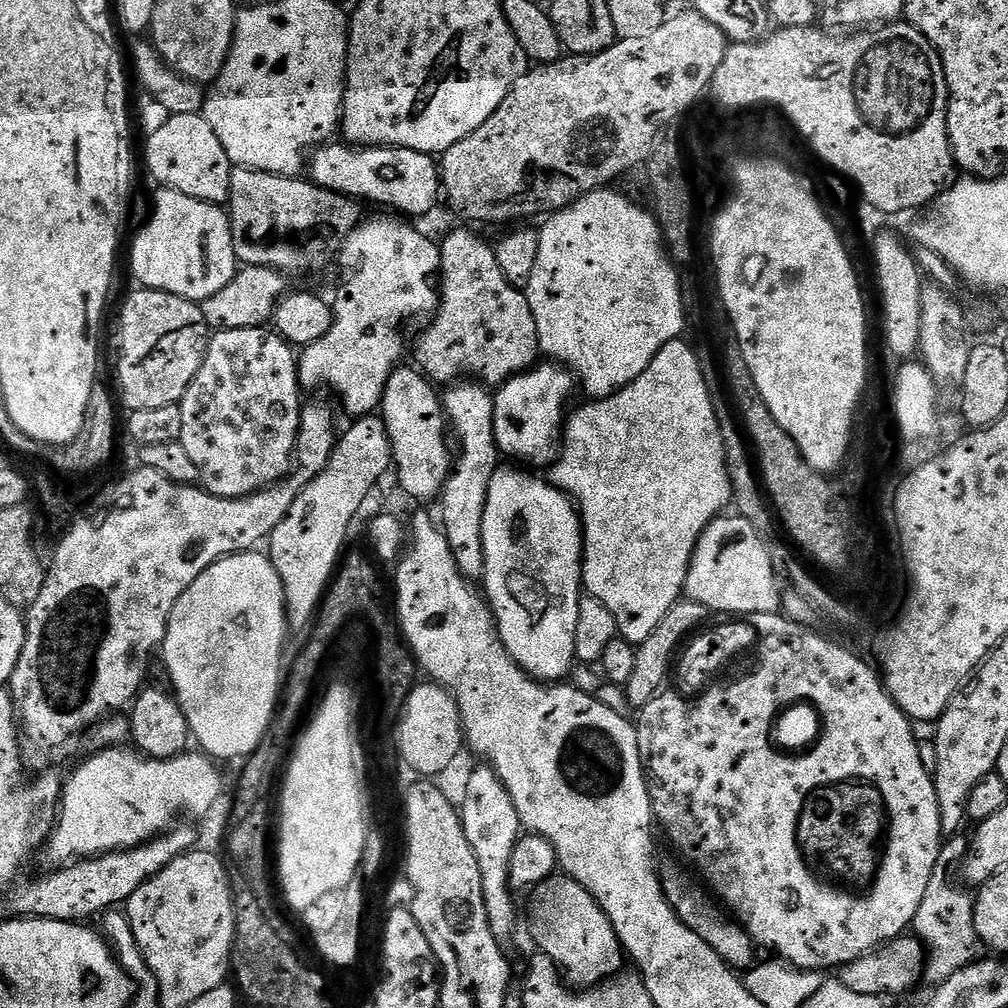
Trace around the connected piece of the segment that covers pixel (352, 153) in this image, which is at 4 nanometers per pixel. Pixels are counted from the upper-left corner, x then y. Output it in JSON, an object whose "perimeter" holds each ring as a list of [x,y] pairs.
{"perimeter":[[[325,143],[311,153],[310,179],[319,188],[350,196],[357,202],[373,200],[384,208],[393,208],[396,211],[393,213],[403,214],[405,217],[424,216],[436,203],[441,203],[440,165],[435,155],[413,148],[336,143]]]}

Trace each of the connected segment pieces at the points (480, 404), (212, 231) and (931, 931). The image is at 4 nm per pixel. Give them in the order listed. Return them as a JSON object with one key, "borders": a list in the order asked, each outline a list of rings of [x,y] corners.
{"borders":[[[[460,382],[445,392],[448,393],[443,393],[442,403],[447,427],[454,437],[454,463],[438,497],[438,520],[464,579],[476,582],[484,574],[482,514],[486,510],[486,494],[490,490],[490,478],[494,478],[502,464],[502,453],[496,447],[494,434],[494,396],[487,387],[476,382]]],[[[160,186],[155,190],[152,217],[145,222],[144,229],[137,234],[136,241],[132,244],[132,272],[137,280],[135,283],[197,302],[218,294],[236,277],[238,271],[232,222],[227,211],[221,205],[199,200],[177,188]]],[[[956,834],[943,841],[934,874],[930,874],[930,883],[926,885],[926,898],[922,898],[922,906],[918,906],[918,914],[912,919],[911,931],[926,949],[926,980],[932,986],[945,984],[958,970],[977,963],[982,952],[978,930],[974,930],[975,903],[971,895],[963,892],[965,889],[958,879],[970,851],[969,841],[962,837]]]]}

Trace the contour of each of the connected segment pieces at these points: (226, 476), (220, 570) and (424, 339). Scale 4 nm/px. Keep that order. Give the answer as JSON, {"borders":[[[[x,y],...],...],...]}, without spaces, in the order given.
{"borders":[[[[267,327],[224,330],[209,339],[206,358],[179,402],[182,410],[180,444],[186,454],[190,454],[190,462],[194,462],[205,492],[238,500],[261,492],[288,475],[294,464],[296,435],[300,432],[300,395],[297,353],[293,345],[275,331]]],[[[260,550],[215,560],[190,582],[178,602],[174,602],[162,645],[164,664],[172,679],[174,699],[184,711],[191,739],[195,743],[197,740],[213,761],[243,761],[262,742],[282,691],[280,663],[284,660],[284,639],[288,635],[284,587],[271,559]]],[[[452,232],[440,244],[440,271],[438,273],[438,295],[440,304],[436,307],[434,315],[427,321],[428,329],[421,334],[416,340],[416,361],[415,367],[433,385],[452,386],[457,382],[463,381],[465,378],[471,378],[473,381],[479,382],[484,386],[499,386],[505,384],[507,380],[514,376],[521,376],[522,373],[530,368],[535,368],[541,359],[540,343],[538,342],[538,326],[534,326],[534,314],[530,314],[530,302],[527,295],[521,289],[514,287],[510,282],[506,282],[506,274],[502,274],[502,270],[498,266],[498,258],[494,251],[493,245],[489,245],[480,241],[472,232]]]]}

